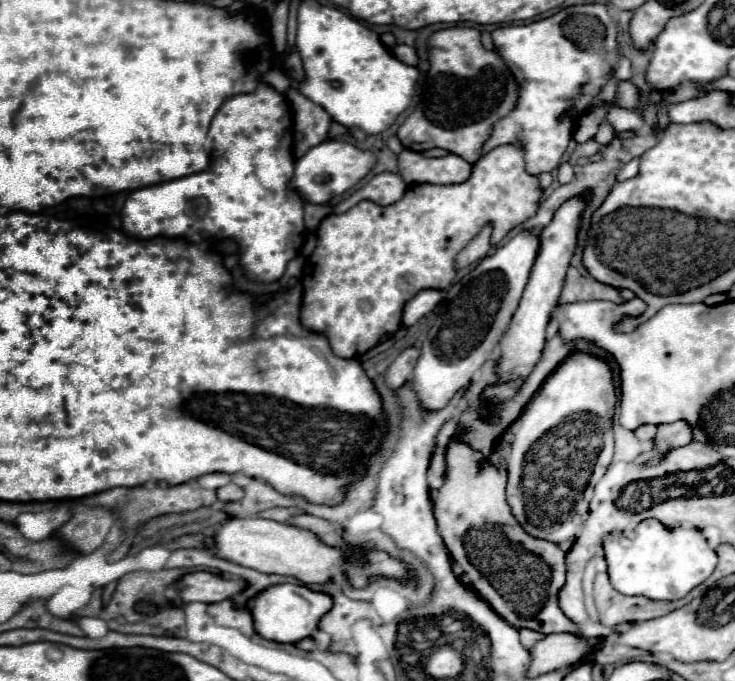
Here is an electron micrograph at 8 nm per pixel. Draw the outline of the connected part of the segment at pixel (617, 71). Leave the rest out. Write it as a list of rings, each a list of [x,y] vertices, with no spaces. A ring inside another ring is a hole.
[[[621,57],[619,59],[619,63],[617,63],[617,67],[613,69],[613,73],[611,73],[613,77],[617,77],[617,79],[631,79],[631,75],[633,75],[633,69],[631,69],[631,61],[627,59],[627,57]]]

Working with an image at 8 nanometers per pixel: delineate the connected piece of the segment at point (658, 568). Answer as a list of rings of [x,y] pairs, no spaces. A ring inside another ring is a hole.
[[[647,519],[647,521],[639,523],[633,537],[627,539],[627,541],[605,539],[603,549],[605,549],[605,559],[607,559],[607,565],[609,565],[611,585],[623,595],[643,595],[643,597],[649,597],[649,599],[667,599],[667,601],[681,599],[691,589],[695,589],[699,583],[703,583],[715,571],[715,565],[717,565],[717,555],[707,545],[707,539],[701,535],[699,528],[681,525],[669,529],[667,525],[659,523],[657,519]]]

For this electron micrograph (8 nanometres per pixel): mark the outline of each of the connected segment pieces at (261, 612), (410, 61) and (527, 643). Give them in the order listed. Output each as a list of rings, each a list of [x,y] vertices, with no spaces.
[[[281,583],[281,585],[271,585],[263,589],[259,595],[251,599],[251,615],[255,623],[255,631],[271,641],[279,643],[297,643],[305,637],[309,637],[317,625],[319,619],[331,609],[333,599],[327,593],[321,591],[311,591],[307,585],[293,585],[293,583]]]
[[[397,45],[397,47],[393,49],[393,53],[395,53],[395,57],[401,59],[403,63],[407,63],[407,65],[417,65],[417,51],[415,51],[413,47],[409,47],[409,45]]]
[[[519,629],[519,637],[521,637],[521,643],[525,649],[531,649],[539,639],[543,639],[545,635],[543,633],[537,633],[533,629]]]

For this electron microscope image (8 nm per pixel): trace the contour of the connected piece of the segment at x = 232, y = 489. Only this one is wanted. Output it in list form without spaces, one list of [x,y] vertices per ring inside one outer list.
[[[229,483],[229,485],[225,485],[225,487],[219,487],[219,489],[217,489],[217,499],[219,499],[219,501],[223,501],[223,503],[239,501],[241,497],[243,497],[243,489],[241,489],[241,487],[237,487],[237,485],[233,485],[233,483]]]

